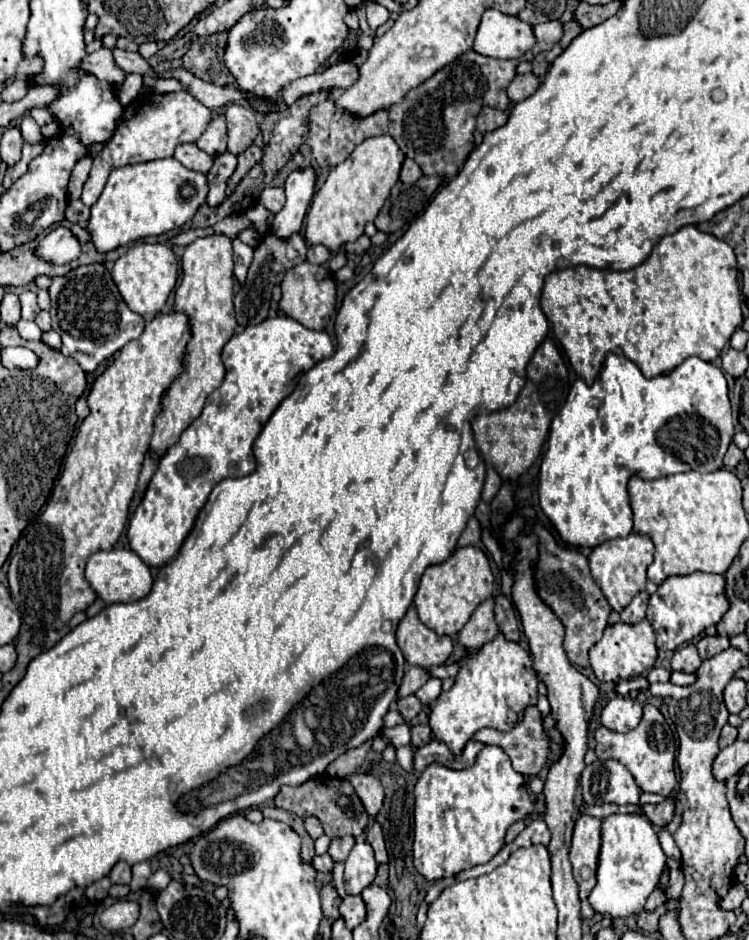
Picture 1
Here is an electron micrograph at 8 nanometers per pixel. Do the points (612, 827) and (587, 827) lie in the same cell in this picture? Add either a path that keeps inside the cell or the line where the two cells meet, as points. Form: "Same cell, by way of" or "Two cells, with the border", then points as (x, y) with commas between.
Two cells, with the border (592, 907), (589, 905), (588, 898), (589, 893), (591, 893), (597, 882), (597, 861), (601, 848), (602, 819)

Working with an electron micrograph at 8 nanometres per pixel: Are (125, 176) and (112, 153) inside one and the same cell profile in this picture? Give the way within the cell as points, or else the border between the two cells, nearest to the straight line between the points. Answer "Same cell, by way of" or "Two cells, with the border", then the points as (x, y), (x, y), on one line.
Two cells, with the border (80, 200), (88, 208), (91, 208), (98, 201), (98, 196), (101, 196), (102, 188), (105, 188), (106, 180), (114, 168), (173, 157)

